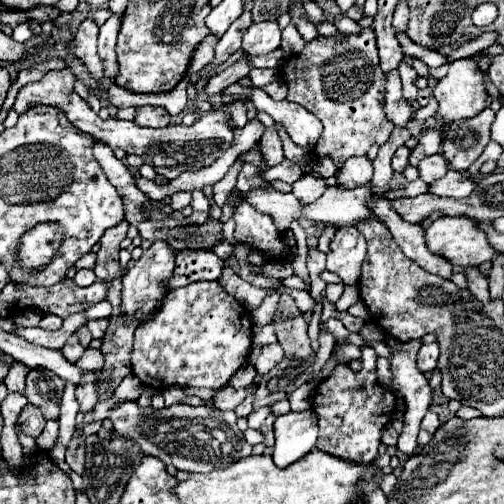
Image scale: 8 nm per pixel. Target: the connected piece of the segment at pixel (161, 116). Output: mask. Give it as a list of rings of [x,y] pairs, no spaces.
[[[142,106],[142,108],[138,108],[134,122],[140,124],[140,126],[162,128],[162,126],[170,124],[170,114],[162,106]]]

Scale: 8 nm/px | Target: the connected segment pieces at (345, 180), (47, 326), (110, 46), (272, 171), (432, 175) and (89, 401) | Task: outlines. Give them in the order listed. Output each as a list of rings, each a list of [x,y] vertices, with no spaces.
[[[352,156],[344,162],[338,172],[338,184],[346,184],[346,188],[354,188],[354,184],[368,184],[372,176],[372,162],[366,156]]]
[[[44,314],[44,316],[40,318],[38,326],[40,326],[40,328],[44,328],[44,330],[58,330],[58,328],[62,326],[62,320],[60,320],[60,316],[52,316],[52,314]]]
[[[112,14],[104,26],[100,26],[98,34],[98,56],[104,64],[104,74],[112,82],[118,76],[118,58],[116,58],[116,36],[118,36],[118,24],[122,14]]]
[[[282,160],[282,162],[276,164],[276,166],[264,168],[262,176],[264,176],[266,180],[270,180],[270,182],[274,182],[274,180],[282,180],[282,182],[286,182],[286,184],[294,184],[296,178],[302,176],[302,170],[300,170],[294,162],[290,162],[290,160]]]
[[[432,154],[432,156],[426,156],[426,158],[422,158],[420,160],[420,164],[418,164],[418,170],[420,170],[420,178],[424,180],[424,182],[436,182],[436,180],[440,180],[446,172],[448,172],[448,164],[446,164],[446,160],[444,160],[444,156],[442,154]]]
[[[86,376],[86,380],[82,380],[82,386],[76,388],[76,400],[80,404],[80,412],[90,412],[96,402],[98,402],[98,394],[94,390],[94,382],[92,382],[92,376]]]

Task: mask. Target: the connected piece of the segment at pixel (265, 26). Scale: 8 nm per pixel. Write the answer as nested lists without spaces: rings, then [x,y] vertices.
[[[278,20],[256,22],[246,30],[242,50],[252,56],[254,54],[268,54],[280,46],[280,36],[282,36],[282,32],[278,28]]]

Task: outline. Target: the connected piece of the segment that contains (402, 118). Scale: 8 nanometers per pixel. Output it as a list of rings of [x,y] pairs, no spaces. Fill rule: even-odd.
[[[394,70],[394,72],[388,74],[384,110],[386,110],[388,120],[394,126],[398,126],[398,128],[406,128],[406,124],[410,122],[412,108],[402,98],[402,82],[400,82],[400,76],[398,76],[398,70]]]

